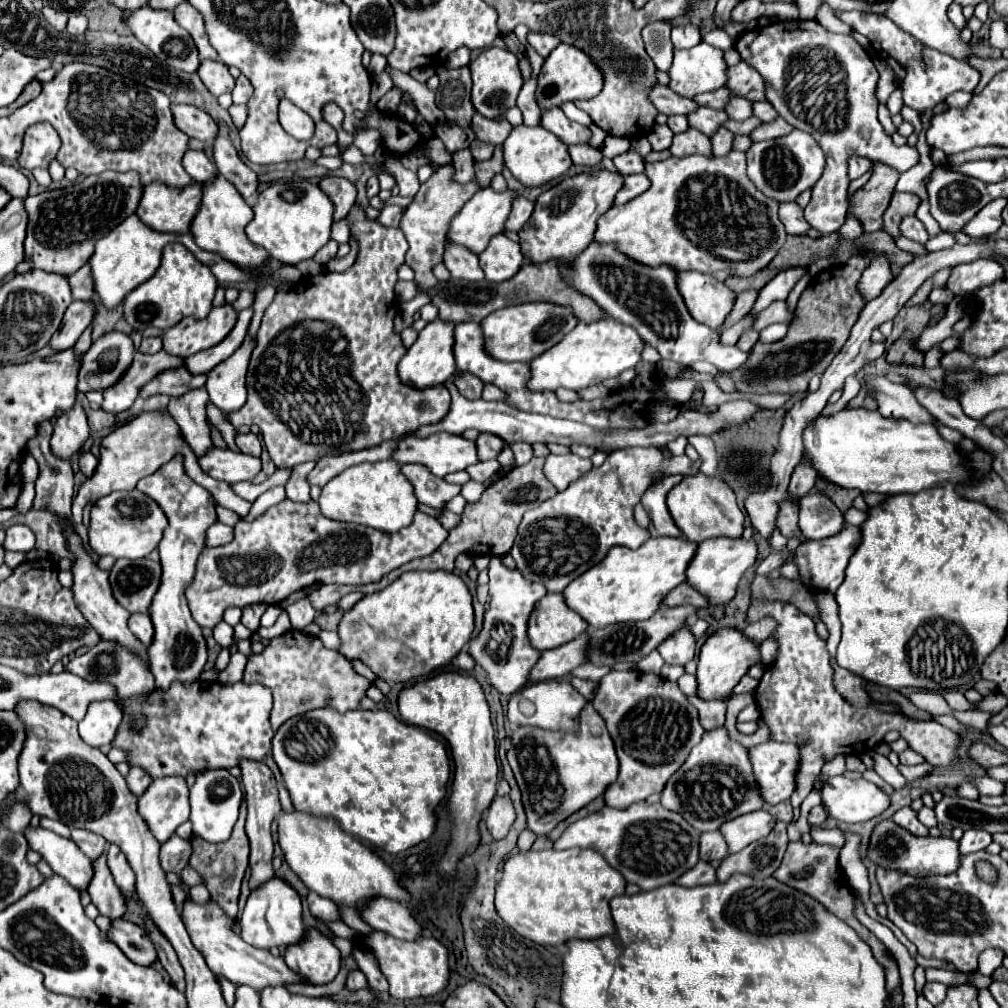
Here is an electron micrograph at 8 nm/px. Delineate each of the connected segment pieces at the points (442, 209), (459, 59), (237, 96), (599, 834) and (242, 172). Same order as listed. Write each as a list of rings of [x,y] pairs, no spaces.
[[[443,165],[439,171],[435,171],[417,191],[417,195],[413,197],[413,203],[405,209],[403,217],[401,217],[401,231],[405,233],[405,239],[409,243],[407,255],[405,255],[405,263],[415,271],[415,281],[421,289],[429,289],[437,283],[435,275],[431,273],[431,267],[443,261],[443,253],[445,253],[445,233],[449,227],[451,217],[463,207],[465,201],[469,201],[473,197],[473,193],[479,189],[479,185],[475,181],[469,181],[465,185],[459,185],[455,181],[451,181],[453,177],[453,167]]]
[[[459,47],[453,55],[449,55],[447,65],[453,67],[453,69],[457,69],[457,67],[463,67],[463,65],[469,65],[469,61],[471,61],[471,51],[469,51],[469,47]]]
[[[239,75],[237,85],[235,85],[235,89],[231,91],[233,103],[245,103],[245,101],[251,97],[251,93],[253,93],[253,87],[251,87],[249,79],[247,79],[245,75]]]
[[[633,803],[627,809],[603,807],[575,823],[555,841],[555,849],[595,849],[605,861],[617,869],[627,883],[635,883],[641,891],[675,883],[685,871],[699,861],[699,833],[675,811],[665,809],[661,803]]]
[[[225,137],[215,139],[213,159],[215,159],[219,173],[235,185],[235,189],[241,193],[241,197],[249,205],[253,205],[253,199],[257,197],[257,191],[259,191],[259,177],[253,169],[249,169],[241,161],[241,157],[237,155],[237,151],[229,139],[225,139]]]

